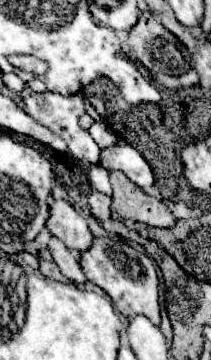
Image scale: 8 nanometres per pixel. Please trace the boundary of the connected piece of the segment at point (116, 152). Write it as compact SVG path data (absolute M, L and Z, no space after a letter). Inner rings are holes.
M111 145L101 151L101 167L107 171L121 171L125 173L137 187L141 189L151 189L155 185L153 171L149 163L141 157L137 149L131 145Z

